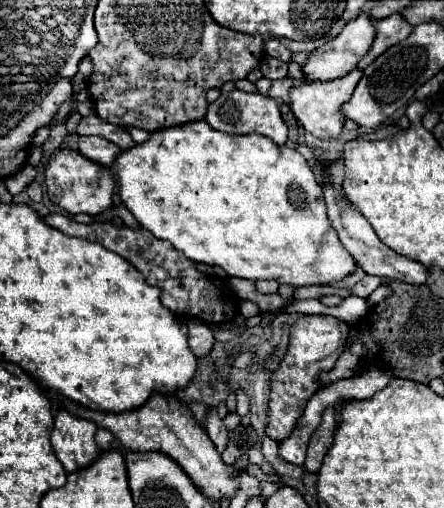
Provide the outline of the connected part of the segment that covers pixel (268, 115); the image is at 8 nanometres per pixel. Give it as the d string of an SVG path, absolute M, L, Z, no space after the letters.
M232 90L230 94L222 94L216 102L212 102L208 106L206 122L214 130L220 130L220 132L226 132L226 134L252 134L252 132L262 134L278 146L282 146L286 142L286 134L288 134L288 128L286 128L282 116L280 116L278 104L270 96L264 96L260 92L248 94L248 92Z

